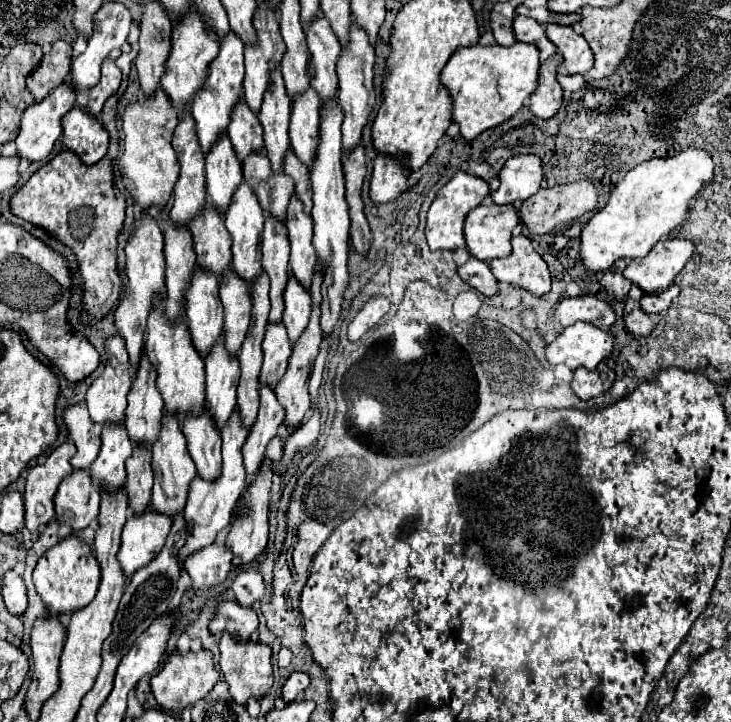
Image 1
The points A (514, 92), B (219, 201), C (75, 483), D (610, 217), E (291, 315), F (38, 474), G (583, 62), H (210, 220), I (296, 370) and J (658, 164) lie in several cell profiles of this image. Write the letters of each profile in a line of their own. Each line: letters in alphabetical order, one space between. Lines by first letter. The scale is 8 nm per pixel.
A
B
C
D J
E
F
G
H
I

